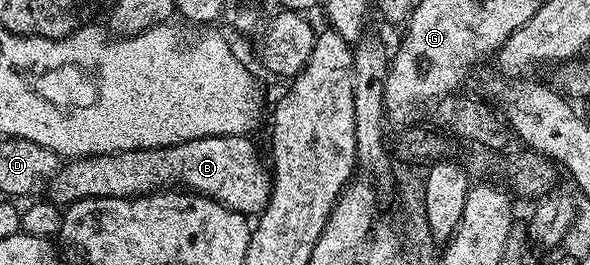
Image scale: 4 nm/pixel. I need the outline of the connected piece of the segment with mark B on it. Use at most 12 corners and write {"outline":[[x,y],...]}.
{"outline":[[245,135],[69,159],[49,182],[84,197],[178,189],[257,215],[271,173]]}

